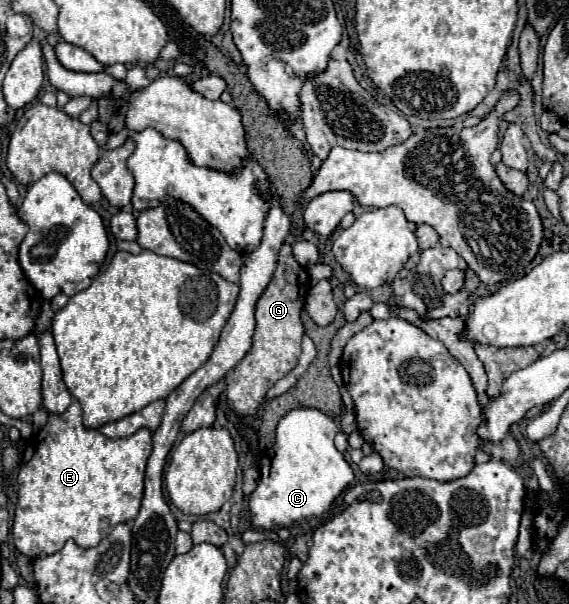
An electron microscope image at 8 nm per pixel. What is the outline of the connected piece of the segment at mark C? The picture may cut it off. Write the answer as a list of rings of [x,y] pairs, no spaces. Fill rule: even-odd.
[[[300,407],[284,415],[276,429],[276,445],[267,450],[270,465],[260,465],[260,479],[250,495],[254,527],[276,529],[300,519],[324,515],[334,499],[354,481],[354,471],[334,447],[338,425],[318,409]]]

